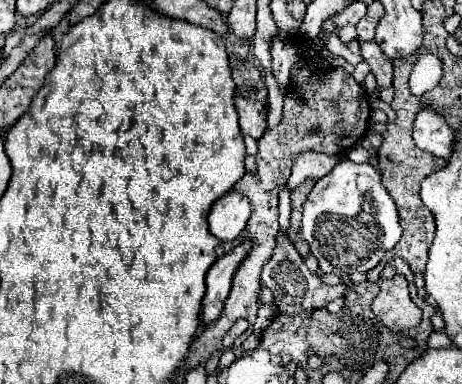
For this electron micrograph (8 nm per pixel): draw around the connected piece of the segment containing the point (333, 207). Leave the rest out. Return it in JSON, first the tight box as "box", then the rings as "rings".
{"box":[301,159,401,277],"rings":[[[341,159],[329,175],[315,183],[303,203],[301,233],[323,273],[343,277],[355,271],[371,271],[379,265],[385,251],[397,245],[401,231],[395,201],[381,185],[381,175],[369,163],[357,165],[349,159]]]}

